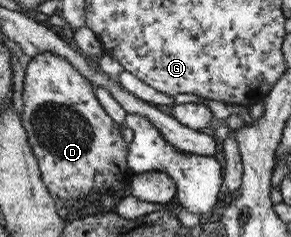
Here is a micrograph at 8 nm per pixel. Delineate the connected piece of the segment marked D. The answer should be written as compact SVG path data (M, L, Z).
M42 52L28 63L24 76L23 113L29 144L41 169L42 182L54 199L65 199L71 208L79 209L98 203L103 195L124 197L124 181L130 183L134 171L130 170L129 155L118 124L104 111L92 89L92 83L66 58L54 52Z

